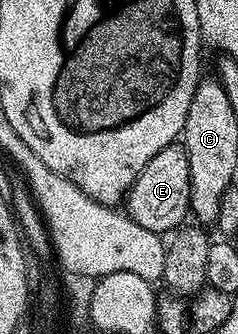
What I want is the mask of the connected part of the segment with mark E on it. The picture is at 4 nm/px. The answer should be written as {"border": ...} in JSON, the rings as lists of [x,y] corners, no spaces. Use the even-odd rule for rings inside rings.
{"border":[[[182,143],[167,145],[157,151],[157,155],[149,159],[149,163],[145,163],[141,175],[137,175],[137,179],[131,184],[131,190],[125,198],[125,212],[133,219],[133,223],[141,223],[141,227],[149,231],[167,235],[186,222],[183,220],[186,217],[188,219],[190,208],[189,155]]]}

